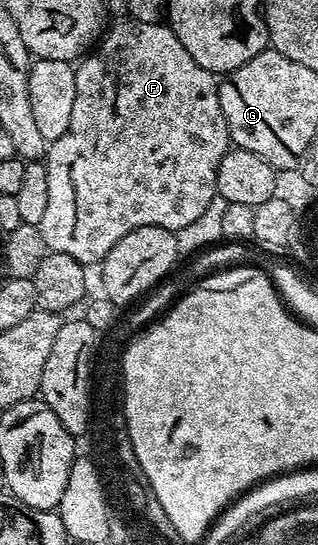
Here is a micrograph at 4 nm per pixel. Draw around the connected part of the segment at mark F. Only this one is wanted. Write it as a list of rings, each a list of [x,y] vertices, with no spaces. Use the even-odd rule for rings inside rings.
[[[125,20],[125,22],[118,23],[112,31],[110,30],[99,39],[95,49],[85,53],[79,59],[76,66],[74,112],[70,112],[70,128],[66,128],[66,132],[61,138],[57,142],[51,143],[46,150],[50,197],[46,203],[48,211],[42,215],[39,225],[42,240],[46,240],[51,253],[74,256],[74,260],[78,260],[86,268],[91,267],[91,262],[93,264],[103,262],[104,257],[110,252],[110,248],[114,248],[114,244],[118,244],[118,240],[122,240],[122,236],[126,236],[126,232],[134,232],[134,228],[157,226],[175,232],[186,228],[186,224],[191,224],[210,205],[210,200],[218,197],[216,192],[218,164],[222,164],[222,156],[226,156],[226,152],[230,148],[226,116],[222,116],[220,84],[217,75],[202,68],[202,64],[198,64],[194,60],[194,56],[190,56],[190,52],[186,52],[186,48],[182,48],[182,40],[178,40],[171,25],[142,24]]]

